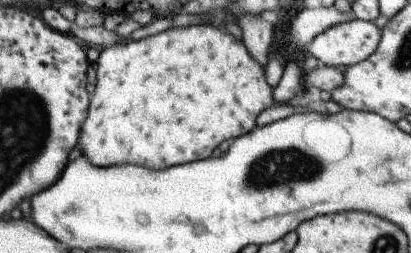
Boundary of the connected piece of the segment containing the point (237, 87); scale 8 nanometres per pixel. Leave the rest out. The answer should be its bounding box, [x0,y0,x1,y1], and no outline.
[77,25,273,169]

